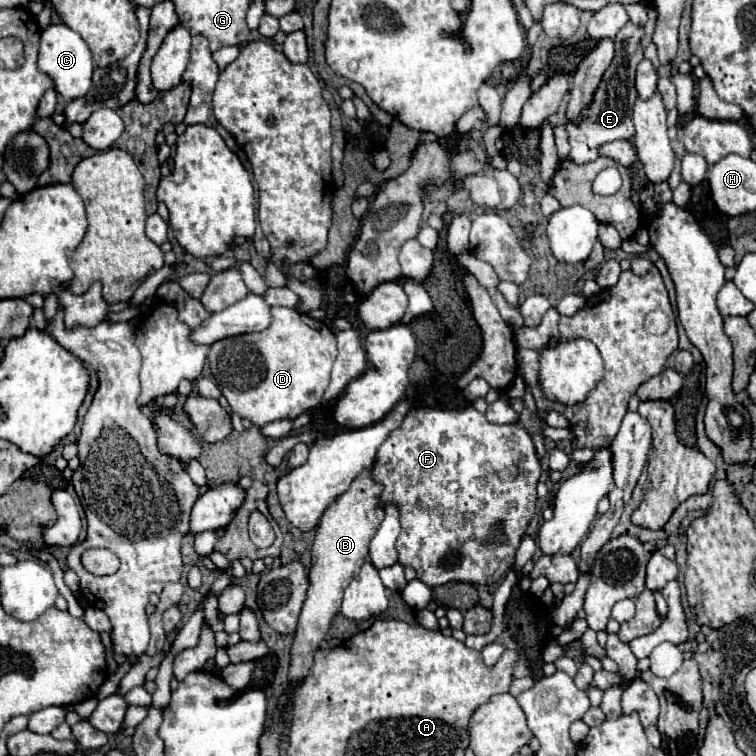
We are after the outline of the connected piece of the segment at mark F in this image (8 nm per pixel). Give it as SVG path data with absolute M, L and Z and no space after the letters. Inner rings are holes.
M474 406L462 408L462 410L434 410L434 408L414 408L408 412L408 416L404 418L402 426L396 428L394 432L390 432L390 436L386 438L386 442L380 446L378 456L376 456L376 466L374 466L374 480L380 482L384 486L380 504L398 504L400 506L400 524L402 524L402 532L396 540L396 550L398 550L398 562L408 568L412 566L418 572L418 580L422 580L428 586L440 586L452 580L460 580L460 582L470 582L470 584L494 584L500 582L506 572L512 568L514 564L514 556L516 550L520 546L520 540L534 516L536 510L536 484L540 480L542 474L542 466L540 466L540 458L536 454L536 450L532 448L532 440L530 434L520 426L520 424L504 424L504 426L496 426L490 424L486 420L484 414L480 414Z

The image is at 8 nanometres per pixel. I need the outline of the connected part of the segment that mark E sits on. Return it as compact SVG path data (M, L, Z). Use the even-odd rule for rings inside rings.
M628 22L618 36L614 38L614 46L616 46L616 54L614 60L610 64L610 68L606 70L596 94L594 94L594 102L588 110L584 110L582 116L582 124L574 126L574 124L566 124L568 136L570 136L570 160L574 160L576 164L584 164L584 162L592 162L596 160L598 154L598 146L604 142L612 142L612 140L630 140L634 136L634 124L632 124L632 106L634 100L638 96L636 86L634 86L634 78L636 78L636 66L638 62L644 58L644 50L642 50L642 40L644 36L644 26Z

